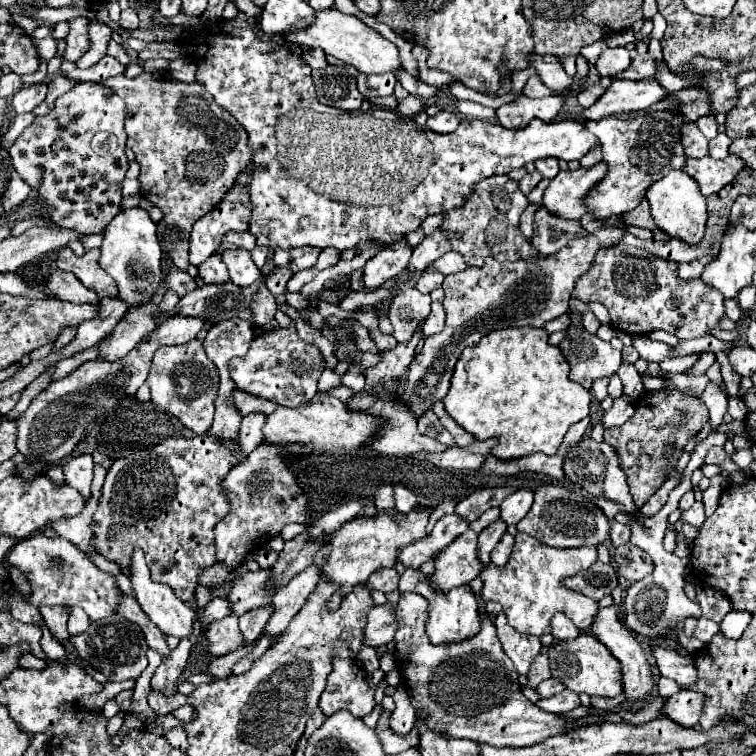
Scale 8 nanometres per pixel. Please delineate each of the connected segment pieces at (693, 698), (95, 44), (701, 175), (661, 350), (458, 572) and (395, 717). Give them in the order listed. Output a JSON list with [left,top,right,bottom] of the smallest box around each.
[[664,690,706,728],[76,20,112,68],[684,154,746,196],[634,338,674,362],[432,530,482,592],[390,686,416,734]]

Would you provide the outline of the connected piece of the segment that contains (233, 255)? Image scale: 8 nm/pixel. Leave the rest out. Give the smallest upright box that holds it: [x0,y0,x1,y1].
[224,248,262,286]

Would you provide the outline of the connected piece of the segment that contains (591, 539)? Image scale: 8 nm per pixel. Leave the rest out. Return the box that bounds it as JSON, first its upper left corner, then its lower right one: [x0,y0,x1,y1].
[516,484,610,548]

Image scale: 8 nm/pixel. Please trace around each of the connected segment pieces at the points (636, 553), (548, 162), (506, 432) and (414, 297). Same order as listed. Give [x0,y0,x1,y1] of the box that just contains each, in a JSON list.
[[614,542,654,584],[536,158,558,180],[444,326,592,460],[388,288,432,342]]

